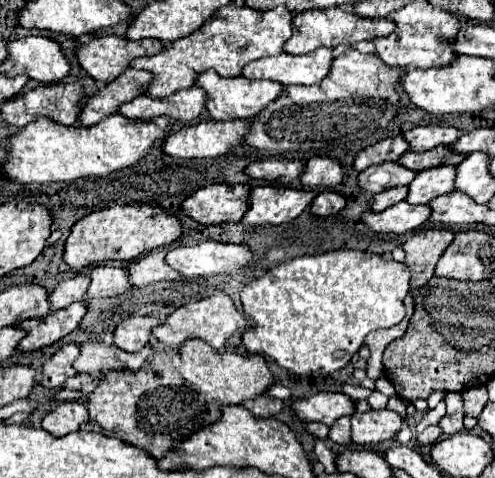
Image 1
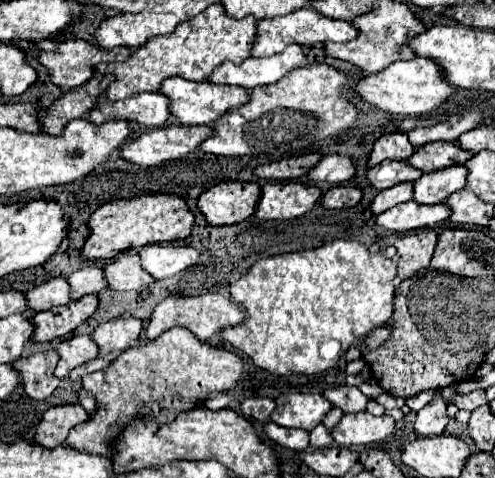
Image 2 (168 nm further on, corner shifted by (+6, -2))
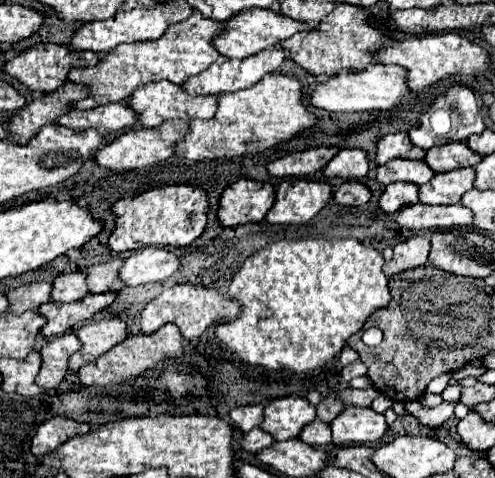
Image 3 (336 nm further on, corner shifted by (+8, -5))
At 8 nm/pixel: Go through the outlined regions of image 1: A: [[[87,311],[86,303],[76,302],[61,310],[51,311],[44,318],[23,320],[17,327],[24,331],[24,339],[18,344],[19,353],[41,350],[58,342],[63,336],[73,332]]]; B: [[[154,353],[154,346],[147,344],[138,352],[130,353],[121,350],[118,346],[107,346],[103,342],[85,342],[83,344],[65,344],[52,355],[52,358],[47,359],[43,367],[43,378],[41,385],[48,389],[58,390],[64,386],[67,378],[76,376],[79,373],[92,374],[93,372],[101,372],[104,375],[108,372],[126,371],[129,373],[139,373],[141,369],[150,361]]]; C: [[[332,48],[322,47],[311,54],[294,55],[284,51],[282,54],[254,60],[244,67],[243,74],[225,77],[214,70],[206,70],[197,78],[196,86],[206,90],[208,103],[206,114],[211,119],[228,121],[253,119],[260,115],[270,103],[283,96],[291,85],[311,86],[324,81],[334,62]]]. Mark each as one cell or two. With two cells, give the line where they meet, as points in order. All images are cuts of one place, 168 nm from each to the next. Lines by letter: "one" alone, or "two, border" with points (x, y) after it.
A: one
B: two, border (79, 345), (79, 355), (72, 362), (72, 365), (78, 371)
C: two, border (240, 75), (252, 79), (274, 79), (287, 86)

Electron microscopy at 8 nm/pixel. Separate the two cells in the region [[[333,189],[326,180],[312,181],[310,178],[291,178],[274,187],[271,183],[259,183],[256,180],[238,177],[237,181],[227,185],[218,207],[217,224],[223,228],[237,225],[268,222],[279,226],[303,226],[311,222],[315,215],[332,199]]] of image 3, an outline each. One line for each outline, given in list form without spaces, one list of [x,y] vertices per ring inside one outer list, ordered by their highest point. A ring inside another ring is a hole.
[[[238,177],[220,194],[217,224],[223,228],[256,224],[265,220],[275,200],[275,187],[271,183]]]
[[[291,178],[275,187],[275,200],[265,222],[279,226],[303,226],[332,199],[333,189],[326,180]]]

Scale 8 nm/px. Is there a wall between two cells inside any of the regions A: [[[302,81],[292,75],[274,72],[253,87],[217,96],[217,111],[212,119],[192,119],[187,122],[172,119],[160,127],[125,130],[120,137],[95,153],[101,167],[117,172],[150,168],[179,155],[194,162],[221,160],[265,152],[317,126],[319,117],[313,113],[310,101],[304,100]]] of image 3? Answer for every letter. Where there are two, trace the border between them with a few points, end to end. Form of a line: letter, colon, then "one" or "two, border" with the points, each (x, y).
A: two, border (189, 122), (187, 133), (174, 147), (175, 154)

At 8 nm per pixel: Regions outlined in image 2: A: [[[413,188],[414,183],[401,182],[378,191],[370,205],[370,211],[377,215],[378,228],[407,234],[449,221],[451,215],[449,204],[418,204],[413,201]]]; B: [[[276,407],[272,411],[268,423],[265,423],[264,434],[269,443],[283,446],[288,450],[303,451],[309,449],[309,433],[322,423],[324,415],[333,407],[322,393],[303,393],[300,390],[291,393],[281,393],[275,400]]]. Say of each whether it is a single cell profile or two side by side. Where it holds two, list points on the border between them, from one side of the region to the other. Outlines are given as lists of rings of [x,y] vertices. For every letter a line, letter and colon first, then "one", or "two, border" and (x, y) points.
A: two, border (412, 200), (409, 199), (397, 203), (377, 215)
B: two, border (269, 421), (271, 420), (284, 427), (305, 429), (308, 433)

